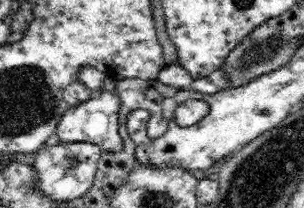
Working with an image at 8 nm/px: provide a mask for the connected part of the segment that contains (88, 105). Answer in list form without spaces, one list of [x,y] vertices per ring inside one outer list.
[[[106,76],[100,92],[78,106],[69,107],[62,115],[55,130],[59,142],[92,142],[96,143],[102,152],[124,150],[123,140],[119,133],[119,96],[115,89],[115,84],[118,81],[119,78]]]

